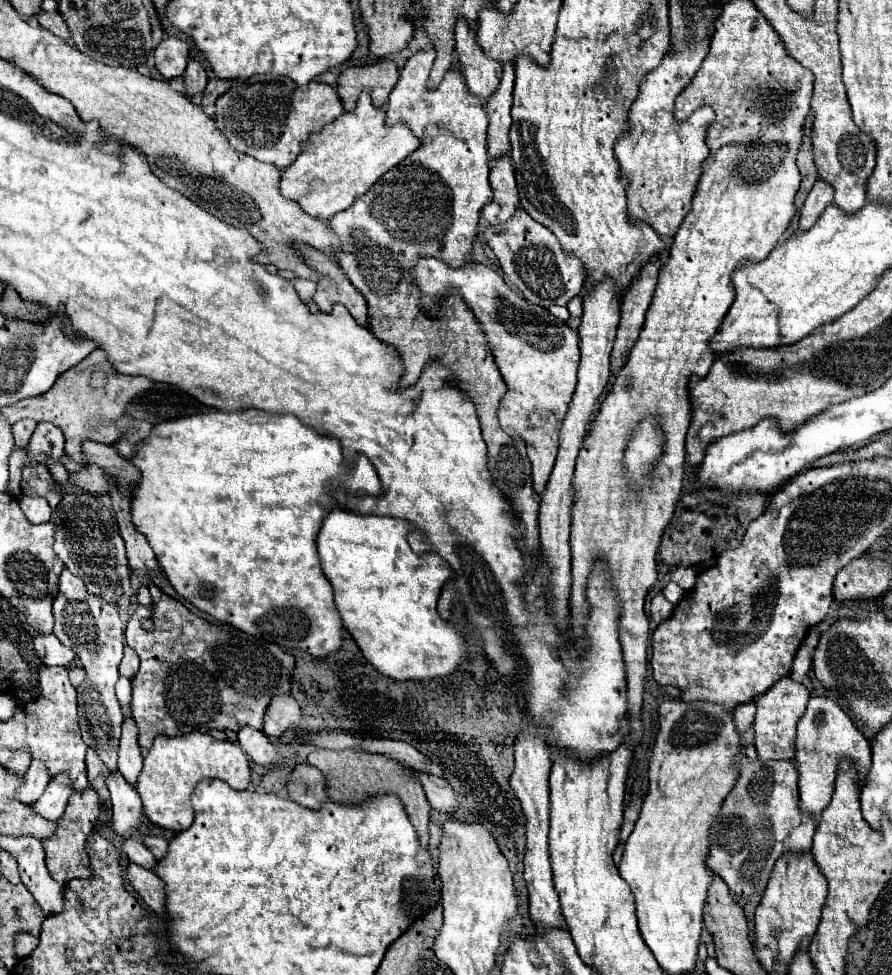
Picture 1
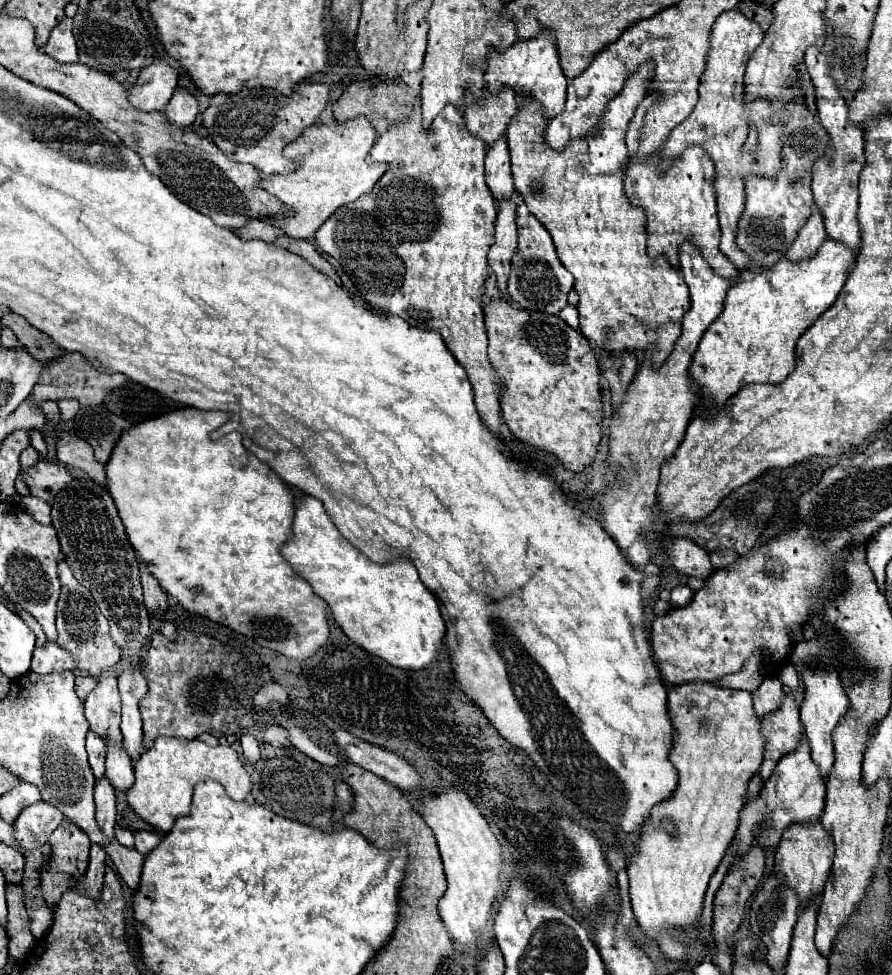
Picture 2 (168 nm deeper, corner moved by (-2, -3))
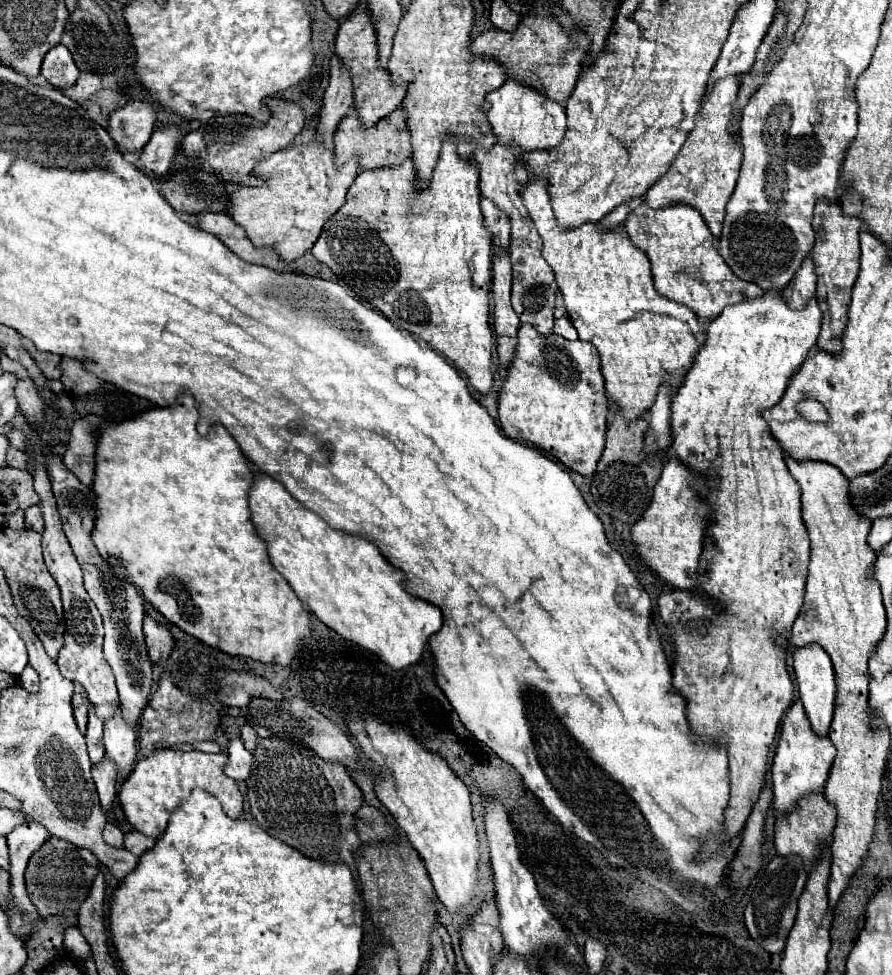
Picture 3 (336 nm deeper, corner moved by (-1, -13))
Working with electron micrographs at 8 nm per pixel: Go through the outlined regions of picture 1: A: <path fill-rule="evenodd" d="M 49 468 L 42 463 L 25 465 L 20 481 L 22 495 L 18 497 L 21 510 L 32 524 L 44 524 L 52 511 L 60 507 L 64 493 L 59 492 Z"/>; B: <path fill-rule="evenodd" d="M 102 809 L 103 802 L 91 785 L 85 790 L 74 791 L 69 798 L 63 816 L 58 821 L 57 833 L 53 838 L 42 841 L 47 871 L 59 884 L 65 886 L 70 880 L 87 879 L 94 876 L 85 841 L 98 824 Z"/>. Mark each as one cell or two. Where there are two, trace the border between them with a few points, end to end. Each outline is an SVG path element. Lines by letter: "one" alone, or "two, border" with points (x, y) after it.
A: two, border (22, 494), (41, 496), (52, 510)
B: one

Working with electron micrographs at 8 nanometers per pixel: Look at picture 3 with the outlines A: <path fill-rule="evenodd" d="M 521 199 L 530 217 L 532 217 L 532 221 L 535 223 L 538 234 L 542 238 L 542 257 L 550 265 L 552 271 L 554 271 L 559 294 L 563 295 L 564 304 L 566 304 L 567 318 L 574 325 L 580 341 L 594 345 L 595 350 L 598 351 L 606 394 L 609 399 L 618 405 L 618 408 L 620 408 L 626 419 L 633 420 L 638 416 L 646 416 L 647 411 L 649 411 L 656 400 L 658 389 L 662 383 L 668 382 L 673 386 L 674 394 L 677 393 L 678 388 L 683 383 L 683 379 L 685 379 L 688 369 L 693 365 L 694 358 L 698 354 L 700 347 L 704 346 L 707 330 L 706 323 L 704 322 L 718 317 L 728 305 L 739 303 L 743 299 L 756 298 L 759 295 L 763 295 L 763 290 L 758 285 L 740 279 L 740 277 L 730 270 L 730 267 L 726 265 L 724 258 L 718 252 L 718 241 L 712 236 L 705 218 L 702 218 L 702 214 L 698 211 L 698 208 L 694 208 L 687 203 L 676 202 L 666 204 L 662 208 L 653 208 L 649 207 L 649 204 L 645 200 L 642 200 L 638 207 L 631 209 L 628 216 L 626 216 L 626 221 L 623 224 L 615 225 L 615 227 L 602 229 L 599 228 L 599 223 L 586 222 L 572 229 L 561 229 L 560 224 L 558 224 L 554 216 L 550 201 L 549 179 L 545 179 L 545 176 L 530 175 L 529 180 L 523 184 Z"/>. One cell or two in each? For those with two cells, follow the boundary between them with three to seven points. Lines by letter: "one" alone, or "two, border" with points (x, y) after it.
A: two, border (623, 224), (628, 237), (648, 259), (653, 286), (661, 294), (685, 304), (704, 321)

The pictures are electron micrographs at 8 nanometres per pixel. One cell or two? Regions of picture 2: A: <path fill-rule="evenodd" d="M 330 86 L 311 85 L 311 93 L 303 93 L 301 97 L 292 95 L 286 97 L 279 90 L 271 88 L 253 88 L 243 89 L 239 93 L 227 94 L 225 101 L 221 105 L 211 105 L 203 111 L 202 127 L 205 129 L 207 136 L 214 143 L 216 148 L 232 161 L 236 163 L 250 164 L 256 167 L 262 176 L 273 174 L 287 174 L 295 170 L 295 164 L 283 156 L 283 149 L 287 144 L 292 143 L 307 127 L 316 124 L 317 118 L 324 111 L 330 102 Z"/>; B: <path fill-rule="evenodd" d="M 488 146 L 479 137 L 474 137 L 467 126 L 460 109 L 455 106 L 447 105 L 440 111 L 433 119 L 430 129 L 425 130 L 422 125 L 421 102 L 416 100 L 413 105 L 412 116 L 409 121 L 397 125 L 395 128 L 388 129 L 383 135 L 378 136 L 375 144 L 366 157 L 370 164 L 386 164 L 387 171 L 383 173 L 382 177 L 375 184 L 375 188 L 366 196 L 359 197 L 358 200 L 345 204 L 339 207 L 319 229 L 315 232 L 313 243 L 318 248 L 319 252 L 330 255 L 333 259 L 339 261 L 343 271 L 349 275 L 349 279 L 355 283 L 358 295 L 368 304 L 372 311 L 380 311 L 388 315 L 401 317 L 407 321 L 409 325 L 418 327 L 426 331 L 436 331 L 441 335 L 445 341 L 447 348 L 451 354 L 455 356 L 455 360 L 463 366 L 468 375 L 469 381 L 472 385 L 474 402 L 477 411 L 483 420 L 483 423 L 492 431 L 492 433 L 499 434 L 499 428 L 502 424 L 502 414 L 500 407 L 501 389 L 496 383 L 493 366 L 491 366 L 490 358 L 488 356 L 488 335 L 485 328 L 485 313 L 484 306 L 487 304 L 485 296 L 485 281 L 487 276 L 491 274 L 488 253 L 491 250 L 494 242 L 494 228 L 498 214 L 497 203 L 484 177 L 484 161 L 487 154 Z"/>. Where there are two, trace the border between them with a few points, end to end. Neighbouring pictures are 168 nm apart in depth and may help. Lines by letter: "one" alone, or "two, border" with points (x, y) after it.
A: one
B: one

